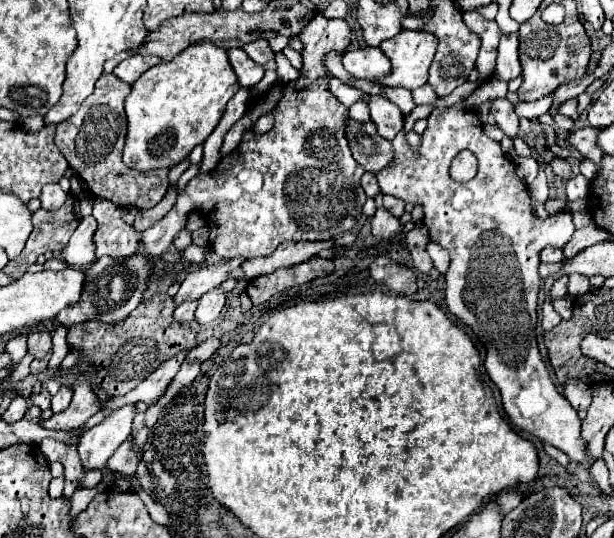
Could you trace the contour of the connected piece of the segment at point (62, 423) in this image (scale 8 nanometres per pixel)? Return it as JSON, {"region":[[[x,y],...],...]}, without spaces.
{"region":[[[78,372],[74,378],[74,384],[72,384],[72,390],[74,390],[74,398],[64,412],[52,414],[52,418],[43,421],[41,420],[42,410],[37,406],[32,406],[26,411],[24,418],[44,426],[44,428],[54,428],[54,430],[72,430],[72,428],[84,426],[86,420],[102,408],[96,392],[92,388],[90,374]]]}

